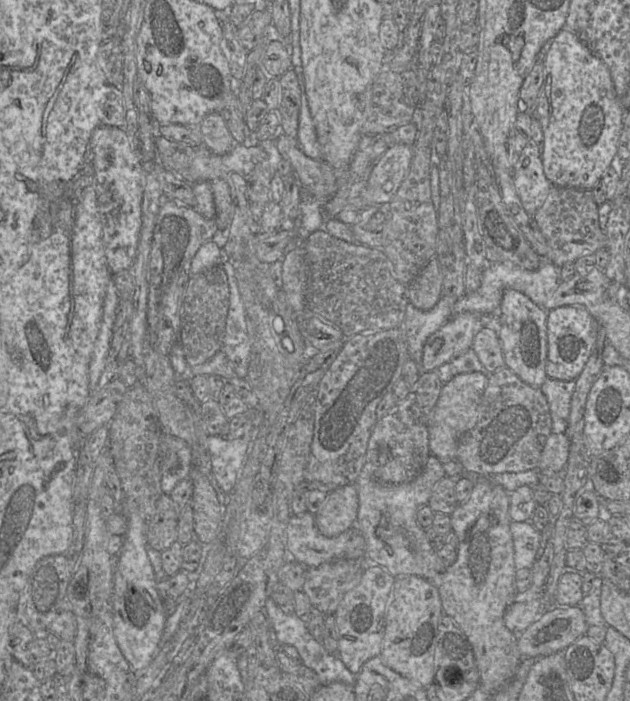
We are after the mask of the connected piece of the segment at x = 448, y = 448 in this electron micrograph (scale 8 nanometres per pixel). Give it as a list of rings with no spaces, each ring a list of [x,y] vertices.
[[[471,372],[456,375],[443,385],[434,412],[428,422],[431,455],[440,460],[456,459],[459,438],[471,430],[478,421],[480,401],[487,382],[486,375]]]

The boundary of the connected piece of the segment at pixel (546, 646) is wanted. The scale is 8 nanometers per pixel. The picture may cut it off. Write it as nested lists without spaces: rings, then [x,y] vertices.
[[[546,606],[537,620],[518,636],[521,661],[562,652],[586,635],[587,628],[579,606]]]

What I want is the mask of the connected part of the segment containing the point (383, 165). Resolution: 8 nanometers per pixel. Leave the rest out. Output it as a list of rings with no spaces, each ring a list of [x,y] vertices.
[[[412,146],[389,147],[373,166],[364,191],[369,205],[389,204],[405,179],[413,155]]]

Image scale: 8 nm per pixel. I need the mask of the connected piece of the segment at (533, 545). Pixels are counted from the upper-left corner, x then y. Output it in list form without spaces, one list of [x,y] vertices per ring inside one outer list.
[[[512,521],[510,524],[514,544],[514,564],[516,569],[531,569],[541,542],[541,531],[529,522]]]

